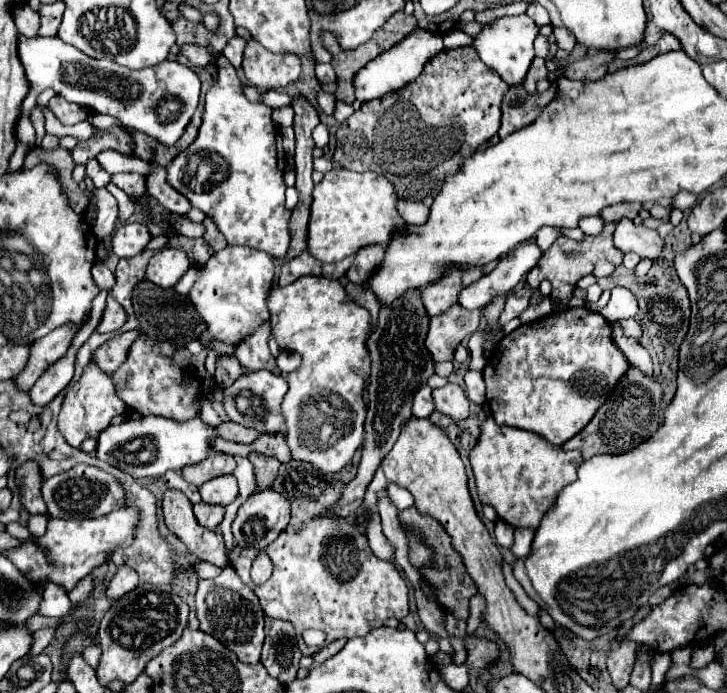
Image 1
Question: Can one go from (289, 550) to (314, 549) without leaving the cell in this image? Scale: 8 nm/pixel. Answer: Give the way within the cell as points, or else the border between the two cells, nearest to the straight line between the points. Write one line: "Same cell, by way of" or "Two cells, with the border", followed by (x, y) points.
Same cell, by way of (288, 556), (310, 556)

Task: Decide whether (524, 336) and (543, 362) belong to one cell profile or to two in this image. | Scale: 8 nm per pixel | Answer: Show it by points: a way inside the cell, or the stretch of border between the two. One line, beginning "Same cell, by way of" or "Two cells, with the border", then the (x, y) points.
Same cell, by way of (531, 355)

